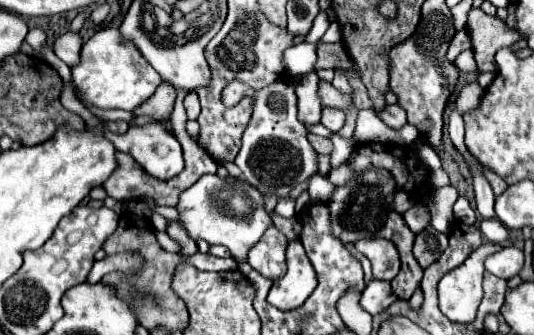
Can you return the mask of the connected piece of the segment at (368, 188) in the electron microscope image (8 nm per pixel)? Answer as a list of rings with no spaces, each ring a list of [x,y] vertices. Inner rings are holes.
[[[365,168],[361,174],[349,178],[347,184],[337,186],[331,192],[331,196],[327,200],[327,208],[329,208],[329,214],[331,214],[331,234],[335,238],[339,238],[343,244],[357,242],[361,238],[369,238],[369,230],[375,230],[375,236],[387,238],[397,246],[399,258],[401,258],[401,270],[399,270],[397,278],[391,282],[391,286],[393,286],[395,294],[399,294],[399,298],[409,300],[411,294],[421,284],[423,268],[419,266],[419,262],[415,260],[415,256],[411,252],[415,234],[405,224],[403,216],[395,210],[395,204],[393,204],[395,192],[397,192],[397,184],[387,170]]]

